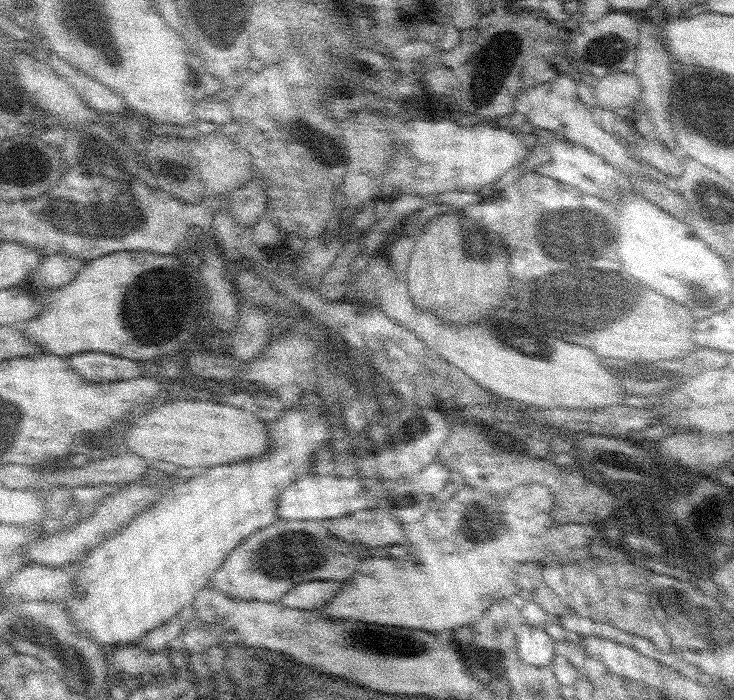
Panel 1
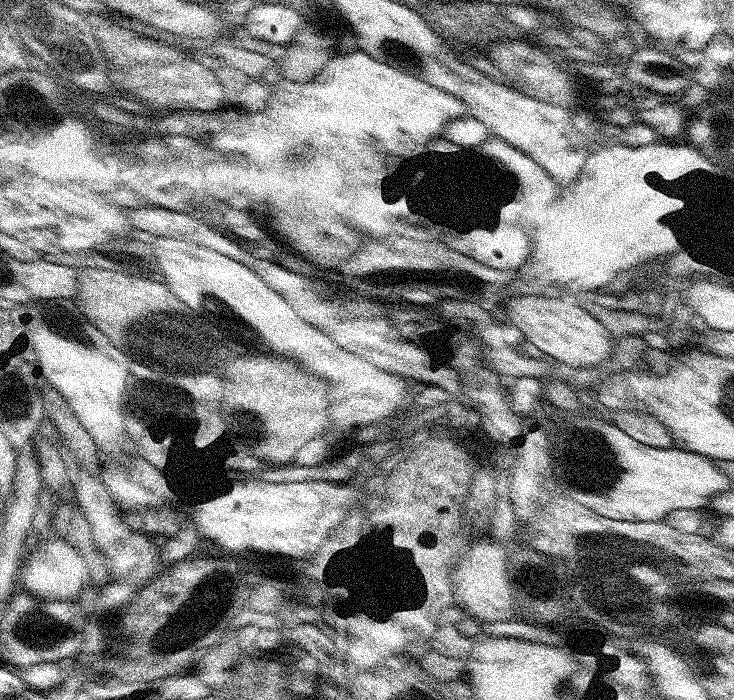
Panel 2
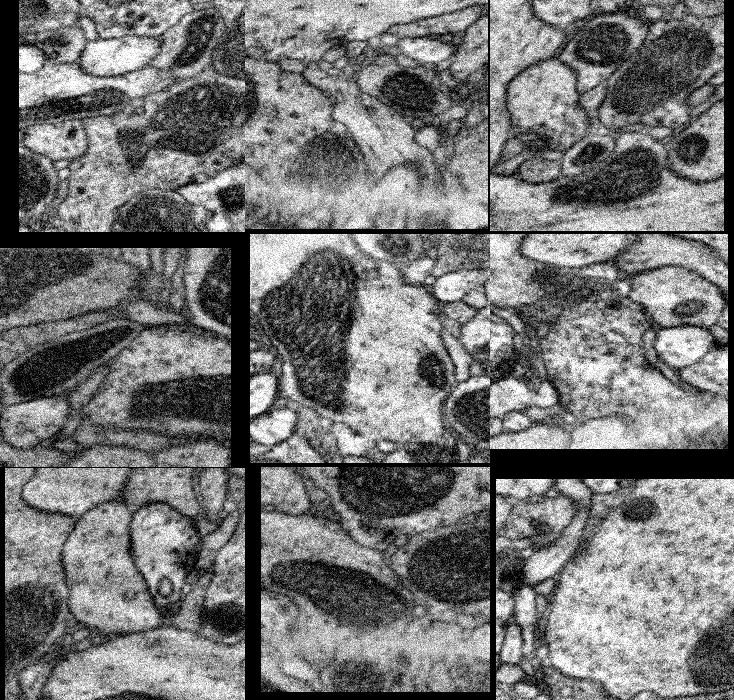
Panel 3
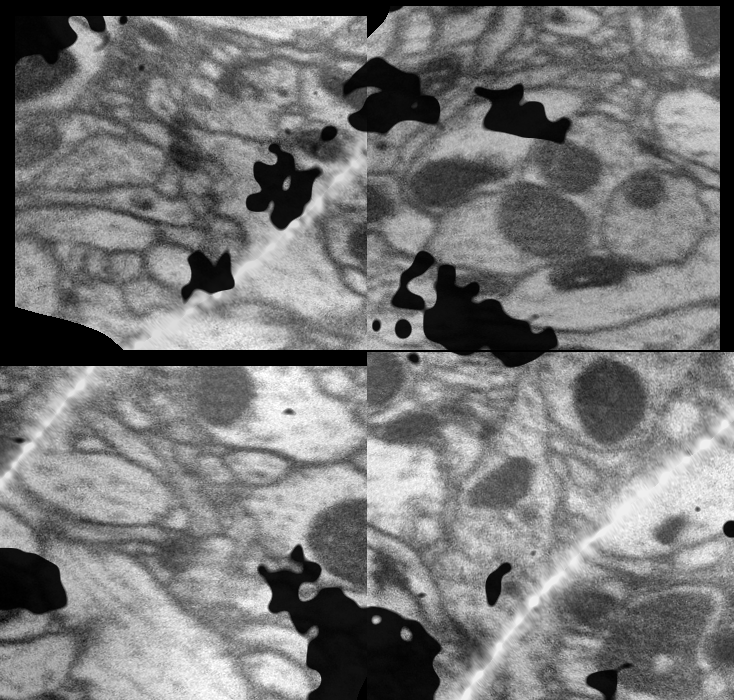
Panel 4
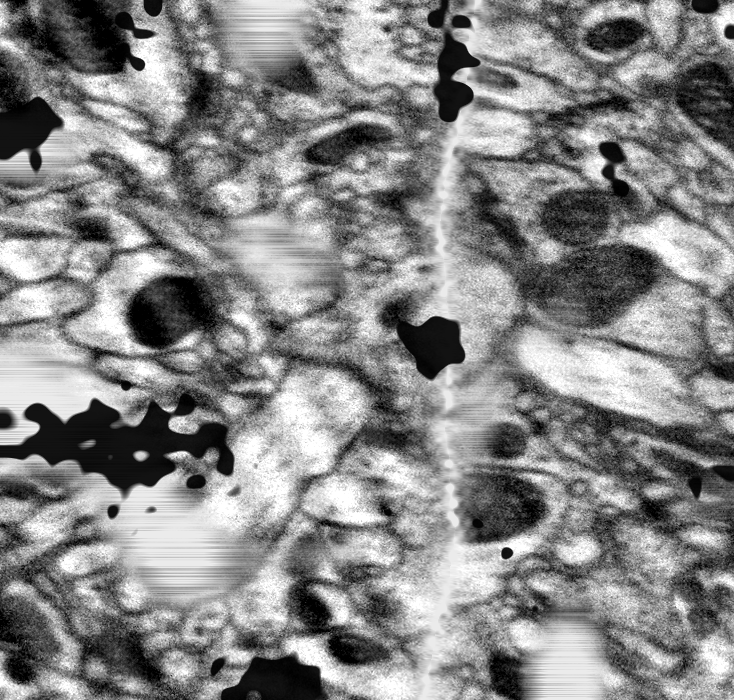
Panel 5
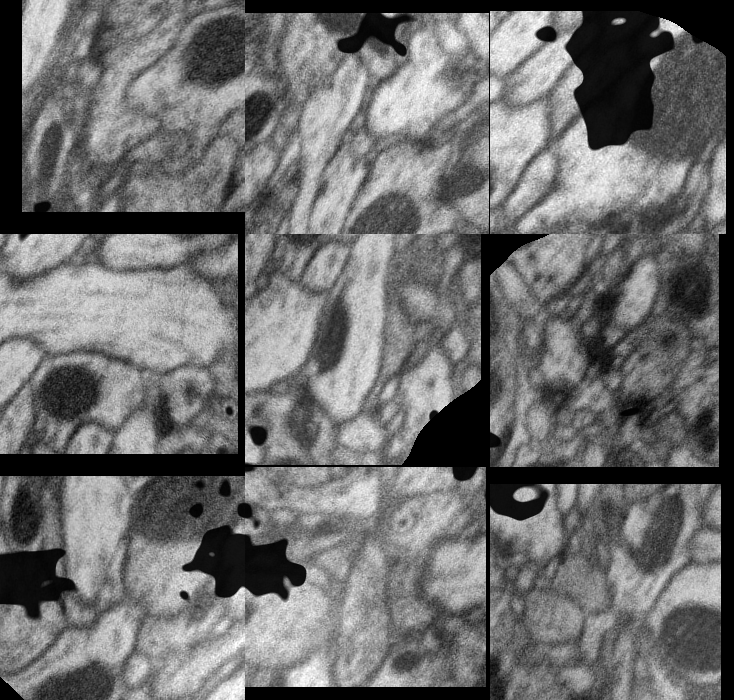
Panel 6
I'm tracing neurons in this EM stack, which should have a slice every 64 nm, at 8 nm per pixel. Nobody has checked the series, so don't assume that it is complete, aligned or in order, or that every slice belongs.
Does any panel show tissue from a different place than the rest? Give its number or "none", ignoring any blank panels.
3

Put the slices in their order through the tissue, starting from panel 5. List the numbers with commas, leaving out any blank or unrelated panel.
5, 6, 1, 2, 4

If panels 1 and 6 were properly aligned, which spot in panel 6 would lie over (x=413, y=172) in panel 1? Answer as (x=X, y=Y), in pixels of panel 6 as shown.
(x=461, y=70)

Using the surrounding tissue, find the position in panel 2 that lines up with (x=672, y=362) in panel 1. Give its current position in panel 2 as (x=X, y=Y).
(x=93, y=263)

